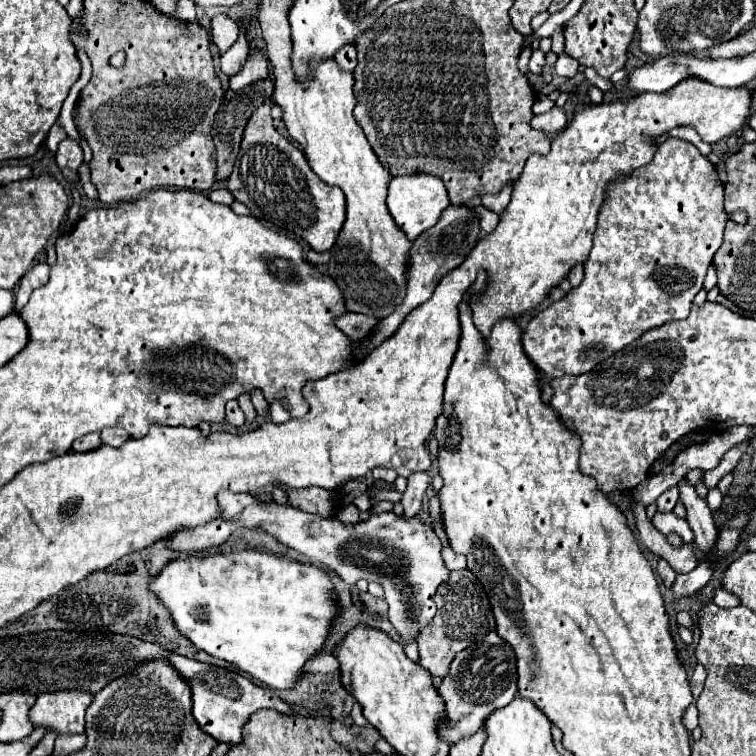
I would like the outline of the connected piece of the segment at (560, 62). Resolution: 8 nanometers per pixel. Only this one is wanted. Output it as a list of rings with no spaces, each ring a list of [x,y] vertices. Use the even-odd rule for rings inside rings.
[[[566,53],[560,54],[554,65],[556,74],[569,79],[577,74],[578,67],[579,62],[576,59],[568,56]]]

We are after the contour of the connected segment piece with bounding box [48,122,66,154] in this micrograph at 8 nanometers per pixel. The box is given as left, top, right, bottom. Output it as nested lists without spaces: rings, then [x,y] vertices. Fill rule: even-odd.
[[[56,122],[56,124],[50,128],[50,132],[48,132],[48,148],[50,148],[52,154],[56,152],[58,144],[60,144],[64,138],[66,138],[66,132],[64,132],[64,130],[60,128],[60,124]]]

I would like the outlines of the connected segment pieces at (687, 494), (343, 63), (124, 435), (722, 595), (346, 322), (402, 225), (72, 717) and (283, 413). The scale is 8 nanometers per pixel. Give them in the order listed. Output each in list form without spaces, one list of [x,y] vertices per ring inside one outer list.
[[[680,480],[678,486],[680,486],[680,500],[684,502],[684,506],[688,510],[686,520],[694,532],[694,546],[702,554],[710,556],[714,552],[712,544],[716,544],[716,538],[718,538],[718,530],[714,526],[712,512],[708,508],[706,500],[698,498],[696,490],[690,484],[686,484],[686,480]]]
[[[352,46],[344,48],[340,54],[336,54],[336,62],[340,64],[340,68],[354,72],[354,68],[356,68],[356,48],[352,48]]]
[[[104,428],[102,430],[102,442],[108,446],[122,446],[128,440],[128,432],[124,428]]]
[[[716,588],[716,590],[714,590],[714,602],[716,602],[718,606],[722,606],[722,608],[724,608],[724,606],[730,608],[730,606],[738,606],[738,604],[740,604],[740,602],[738,602],[736,598],[732,598],[730,592],[726,592],[724,588]]]
[[[346,312],[342,316],[338,316],[334,320],[334,324],[352,340],[358,342],[364,336],[368,336],[368,332],[376,326],[376,318],[374,316],[366,316],[366,314],[356,314],[356,312]]]
[[[412,174],[412,176],[392,178],[386,204],[388,204],[388,212],[392,214],[398,228],[406,234],[406,238],[416,240],[424,230],[432,228],[438,222],[442,210],[450,206],[450,200],[444,182],[440,178],[432,174]]]
[[[84,692],[40,694],[30,710],[30,722],[36,728],[56,732],[58,736],[82,734],[84,714],[90,702],[92,696],[84,696]]]
[[[276,400],[276,402],[272,404],[272,418],[274,418],[276,422],[286,422],[286,420],[290,418],[290,414],[288,414],[288,410],[286,410],[286,402]]]

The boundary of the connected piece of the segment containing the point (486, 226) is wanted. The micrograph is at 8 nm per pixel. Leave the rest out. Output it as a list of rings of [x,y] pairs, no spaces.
[[[482,210],[478,220],[480,220],[480,230],[484,230],[484,232],[492,232],[498,226],[498,216],[490,210]]]

